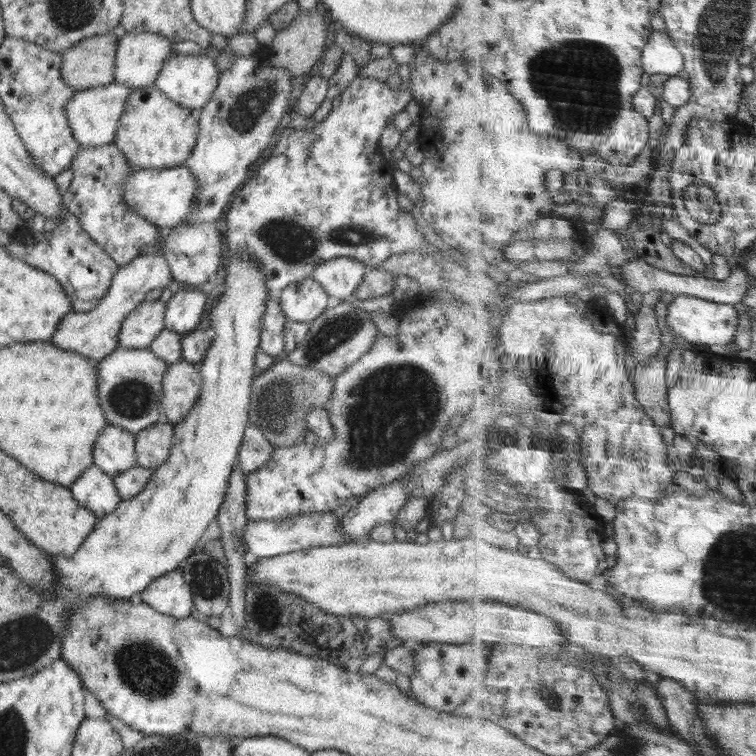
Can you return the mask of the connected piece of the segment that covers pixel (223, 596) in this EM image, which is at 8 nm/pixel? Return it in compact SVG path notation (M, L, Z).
M194 551L189 554L186 562L186 565L181 568L181 573L186 578L186 584L190 585L196 610L199 610L204 619L210 616L219 617L224 608L229 605L230 580L228 568L204 551Z

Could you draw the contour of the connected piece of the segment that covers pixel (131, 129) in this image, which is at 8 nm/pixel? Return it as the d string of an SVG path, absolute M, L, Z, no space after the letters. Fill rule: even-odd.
M154 84L134 89L127 99L112 142L125 159L142 169L182 166L196 144L199 131L198 113L176 104Z

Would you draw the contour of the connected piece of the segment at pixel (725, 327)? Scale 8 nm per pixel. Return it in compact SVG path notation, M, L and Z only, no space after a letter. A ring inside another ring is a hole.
M680 295L675 296L668 308L668 326L692 344L705 344L720 350L736 342L736 332L740 328L740 312L734 305L711 302L692 295Z

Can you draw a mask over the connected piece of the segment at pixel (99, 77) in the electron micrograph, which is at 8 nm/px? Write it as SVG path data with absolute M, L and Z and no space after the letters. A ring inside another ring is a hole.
M110 32L82 39L61 52L64 82L76 91L112 83L118 41Z

